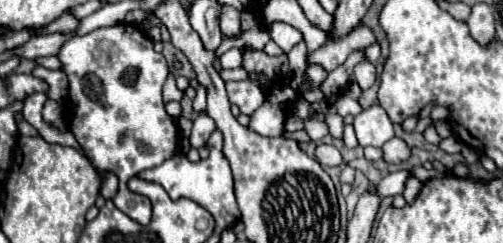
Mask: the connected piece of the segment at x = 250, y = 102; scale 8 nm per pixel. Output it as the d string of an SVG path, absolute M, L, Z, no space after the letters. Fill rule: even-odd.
M242 80L242 82L226 82L228 98L232 104L240 108L242 114L252 114L264 104L264 94L262 90L252 82L252 80Z

